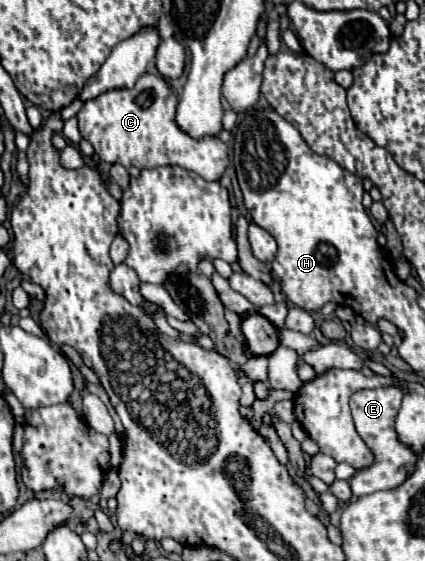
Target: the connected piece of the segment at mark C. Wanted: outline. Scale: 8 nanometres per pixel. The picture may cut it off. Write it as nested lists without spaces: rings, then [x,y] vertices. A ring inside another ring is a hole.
[[[142,75],[132,89],[120,89],[120,91],[108,91],[100,95],[98,99],[86,101],[84,107],[78,113],[78,123],[80,123],[80,135],[92,143],[94,151],[98,157],[106,163],[120,163],[124,167],[138,167],[138,169],[148,169],[148,167],[158,167],[158,165],[180,165],[184,169],[190,169],[204,177],[206,181],[218,181],[220,175],[224,173],[228,165],[228,149],[218,137],[206,137],[206,139],[192,139],[174,121],[174,111],[178,105],[178,97],[174,89],[160,77],[160,75]]]

